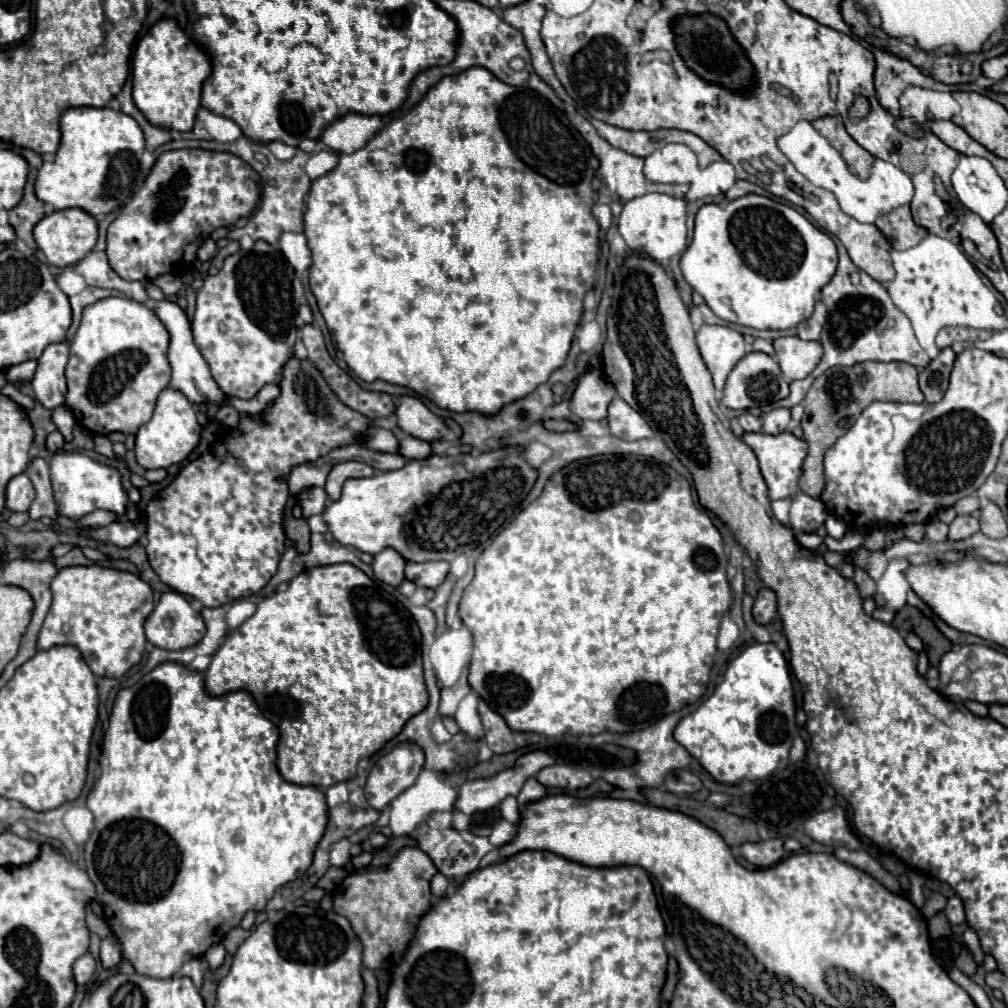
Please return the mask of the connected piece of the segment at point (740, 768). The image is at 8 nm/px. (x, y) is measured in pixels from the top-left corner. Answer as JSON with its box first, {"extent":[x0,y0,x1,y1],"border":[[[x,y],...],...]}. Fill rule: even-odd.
{"extent":[674,643,798,783],"border":[[[774,643],[748,645],[726,669],[724,681],[694,713],[680,719],[674,737],[684,745],[692,757],[720,783],[740,783],[744,779],[764,779],[776,769],[788,767],[788,753],[798,733],[796,729],[796,703],[790,681],[788,663]]]}

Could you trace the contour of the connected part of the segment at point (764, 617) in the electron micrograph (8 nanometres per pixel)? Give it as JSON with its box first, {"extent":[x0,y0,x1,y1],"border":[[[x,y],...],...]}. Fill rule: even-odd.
{"extent":[754,589,776,625],"border":[[[760,589],[754,601],[754,619],[760,625],[768,625],[776,615],[776,595],[770,589]]]}

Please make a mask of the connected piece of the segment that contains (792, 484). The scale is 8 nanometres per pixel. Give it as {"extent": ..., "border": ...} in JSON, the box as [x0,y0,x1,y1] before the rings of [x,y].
{"extent":[742,433,808,499],"border":[[[744,433],[742,441],[756,453],[762,477],[768,485],[770,499],[786,499],[796,493],[796,485],[802,477],[802,463],[808,455],[808,445],[804,439],[792,435],[792,433],[780,433],[780,435],[766,435],[766,433]]]}

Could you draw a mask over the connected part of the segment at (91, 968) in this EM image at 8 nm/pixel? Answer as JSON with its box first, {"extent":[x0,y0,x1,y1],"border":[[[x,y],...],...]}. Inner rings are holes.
{"extent":[74,953,96,987],"border":[[[90,953],[82,955],[82,957],[74,963],[74,977],[76,977],[76,983],[78,983],[80,987],[88,985],[88,983],[92,981],[94,973],[96,973],[96,959],[94,959]]]}

